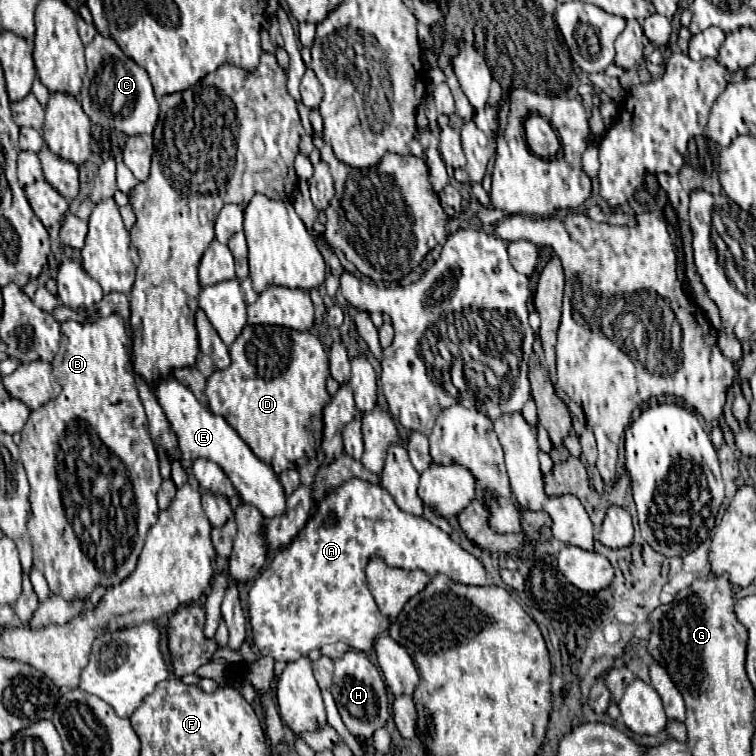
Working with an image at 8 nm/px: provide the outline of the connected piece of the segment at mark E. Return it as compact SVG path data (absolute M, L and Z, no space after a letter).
M173 376L157 382L155 396L157 396L161 408L165 410L173 432L179 438L179 448L183 454L181 464L185 470L191 468L191 462L195 458L209 458L225 470L225 474L229 476L229 480L233 482L237 494L241 496L241 500L245 504L259 508L265 518L285 514L287 496L285 496L285 490L283 490L277 474L273 472L273 468L269 464L265 464L263 460L257 460L257 456L251 452L251 448L237 436L237 432L225 422L225 418L209 412L209 408L205 408L193 396L193 392L189 392L189 388L185 388Z

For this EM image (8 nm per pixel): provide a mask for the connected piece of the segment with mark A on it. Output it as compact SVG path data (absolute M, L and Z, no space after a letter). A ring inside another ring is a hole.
M353 478L319 504L297 540L279 550L279 556L273 556L267 570L253 582L249 622L259 652L285 662L295 662L311 650L335 642L345 642L359 652L373 652L377 636L389 628L389 618L379 612L366 580L365 568L373 556L405 570L419 568L429 576L443 572L459 584L487 584L481 560L453 542L449 534L425 518L399 510L383 486Z

